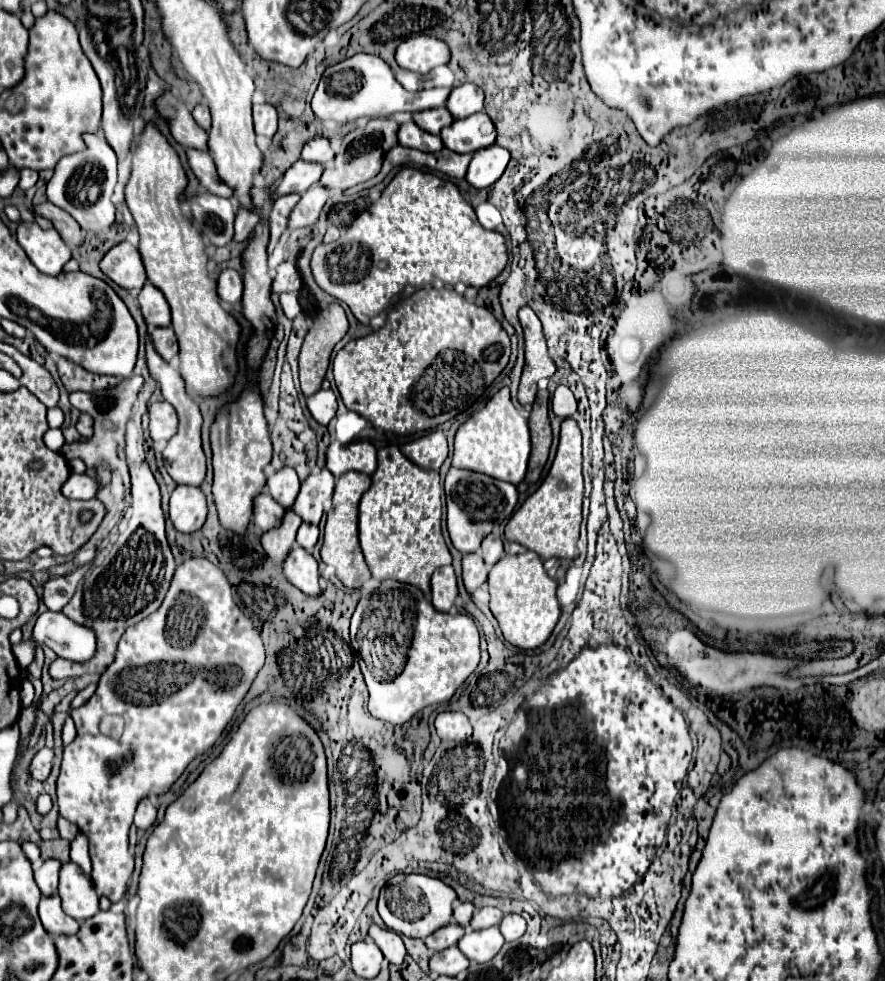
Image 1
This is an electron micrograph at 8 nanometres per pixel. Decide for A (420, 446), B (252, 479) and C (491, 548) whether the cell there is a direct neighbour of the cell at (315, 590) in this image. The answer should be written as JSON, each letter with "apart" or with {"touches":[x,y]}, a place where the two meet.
{"A":"apart","B":"apart","C":"apart"}

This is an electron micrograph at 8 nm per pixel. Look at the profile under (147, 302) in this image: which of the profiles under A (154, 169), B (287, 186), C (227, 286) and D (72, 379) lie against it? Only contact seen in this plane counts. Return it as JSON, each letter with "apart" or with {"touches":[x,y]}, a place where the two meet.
{"A":{"touches":[165,299]},"B":"apart","C":"apart","D":"apart"}

